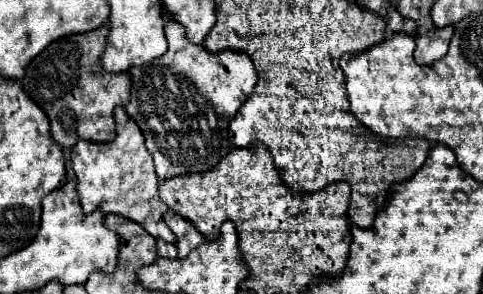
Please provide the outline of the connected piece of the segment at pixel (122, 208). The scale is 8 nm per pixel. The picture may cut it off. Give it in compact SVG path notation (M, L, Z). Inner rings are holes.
M115 107L117 137L111 143L87 143L79 141L71 151L73 171L77 175L77 193L85 213L101 209L107 213L119 213L127 219L143 225L151 235L175 243L175 233L163 223L167 205L159 199L159 181L151 153L145 149L143 133L137 123L125 113L123 107Z

